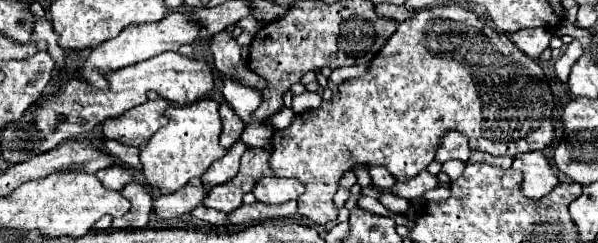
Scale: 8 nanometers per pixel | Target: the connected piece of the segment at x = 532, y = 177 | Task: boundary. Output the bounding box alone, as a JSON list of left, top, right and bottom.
[512,151,560,199]

